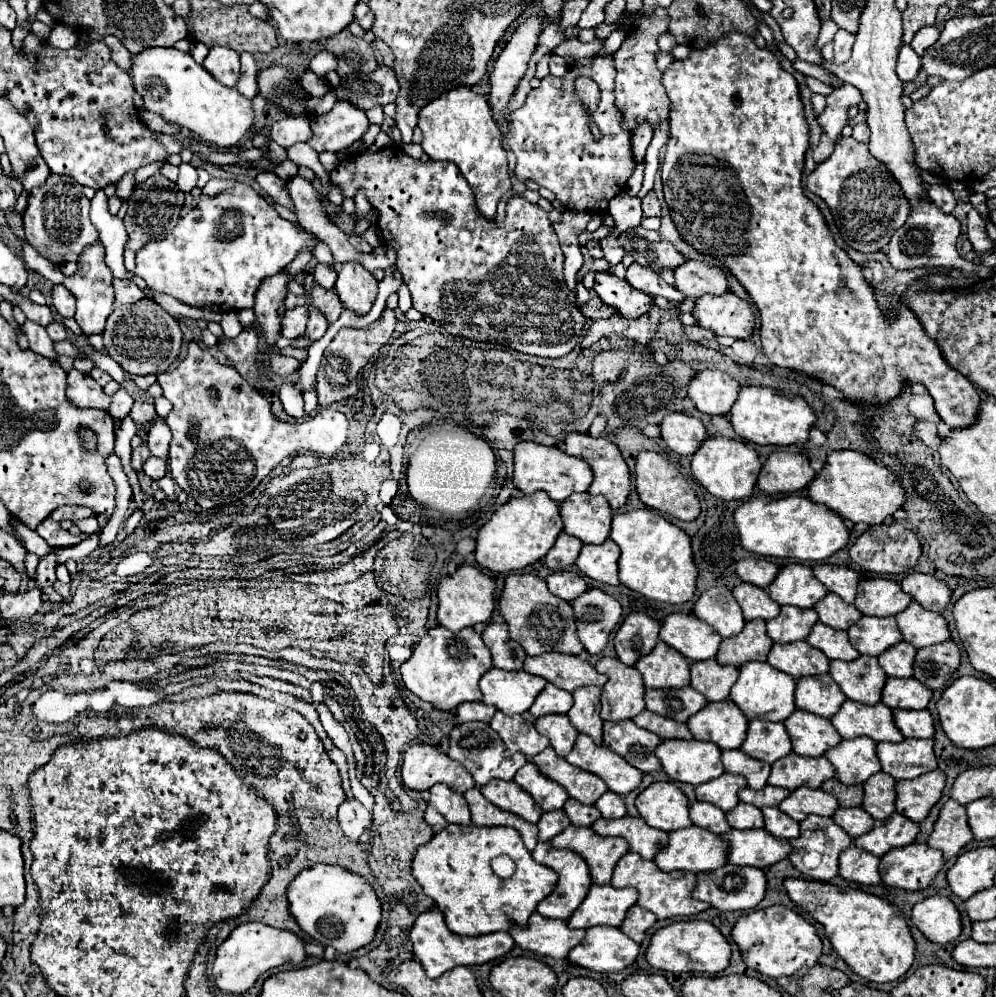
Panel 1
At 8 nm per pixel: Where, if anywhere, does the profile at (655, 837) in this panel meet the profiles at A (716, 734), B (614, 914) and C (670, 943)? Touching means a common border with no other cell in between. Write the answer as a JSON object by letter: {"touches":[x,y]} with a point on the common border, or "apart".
{"A":"apart","B":"apart","C":"apart"}

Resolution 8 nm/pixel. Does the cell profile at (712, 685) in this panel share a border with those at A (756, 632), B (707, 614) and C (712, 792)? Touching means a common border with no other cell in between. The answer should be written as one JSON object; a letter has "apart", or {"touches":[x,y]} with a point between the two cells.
{"A":{"touches":[725,664]},"B":"apart","C":"apart"}

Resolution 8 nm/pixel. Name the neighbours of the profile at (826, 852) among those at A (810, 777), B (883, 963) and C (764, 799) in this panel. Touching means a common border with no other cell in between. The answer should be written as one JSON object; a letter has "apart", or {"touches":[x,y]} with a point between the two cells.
{"A":"apart","B":{"touches":[816,879]},"C":"apart"}

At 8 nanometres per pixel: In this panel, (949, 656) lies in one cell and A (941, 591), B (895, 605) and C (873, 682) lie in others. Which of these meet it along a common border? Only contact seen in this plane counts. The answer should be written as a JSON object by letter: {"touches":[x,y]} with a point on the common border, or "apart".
{"A":"apart","B":"apart","C":"apart"}

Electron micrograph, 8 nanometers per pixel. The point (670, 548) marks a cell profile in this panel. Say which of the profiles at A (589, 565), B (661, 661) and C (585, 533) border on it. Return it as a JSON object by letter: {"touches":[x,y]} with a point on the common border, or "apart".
{"A":{"touches":[618,558]},"B":"apart","C":{"touches":[611,525]}}

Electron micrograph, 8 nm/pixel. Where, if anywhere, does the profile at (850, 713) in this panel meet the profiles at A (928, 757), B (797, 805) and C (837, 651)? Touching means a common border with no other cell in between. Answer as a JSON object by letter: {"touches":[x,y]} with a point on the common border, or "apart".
{"A":{"touches":[890,741]},"B":"apart","C":"apart"}

